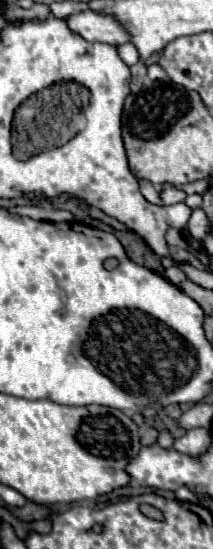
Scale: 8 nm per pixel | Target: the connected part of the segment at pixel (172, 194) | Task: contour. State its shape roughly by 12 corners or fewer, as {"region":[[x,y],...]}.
{"region":[[164,185],[160,197],[164,203],[180,203],[186,193]]}

